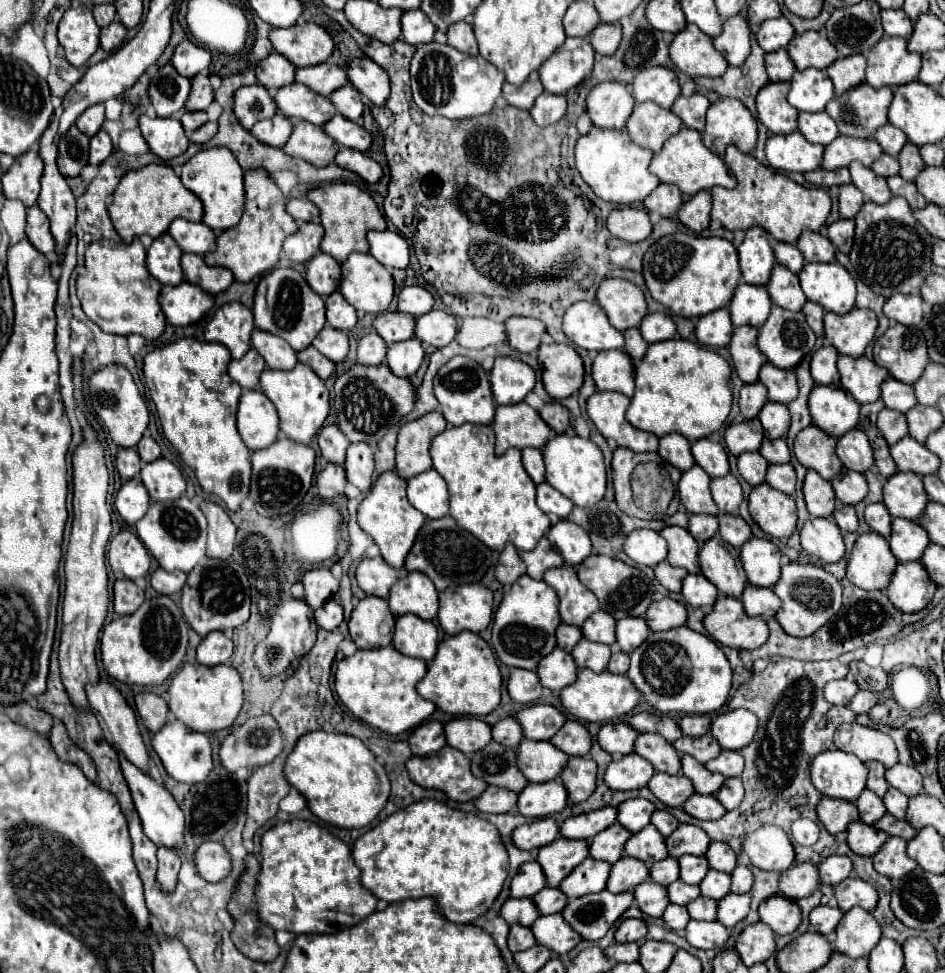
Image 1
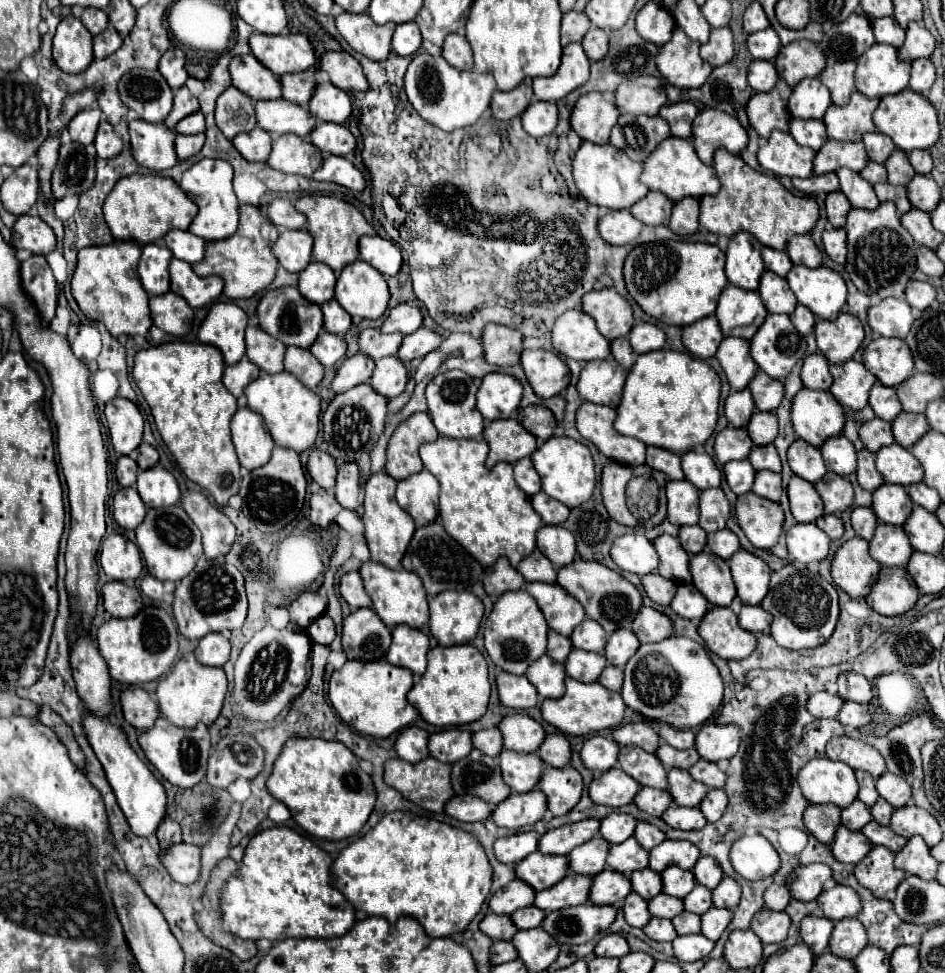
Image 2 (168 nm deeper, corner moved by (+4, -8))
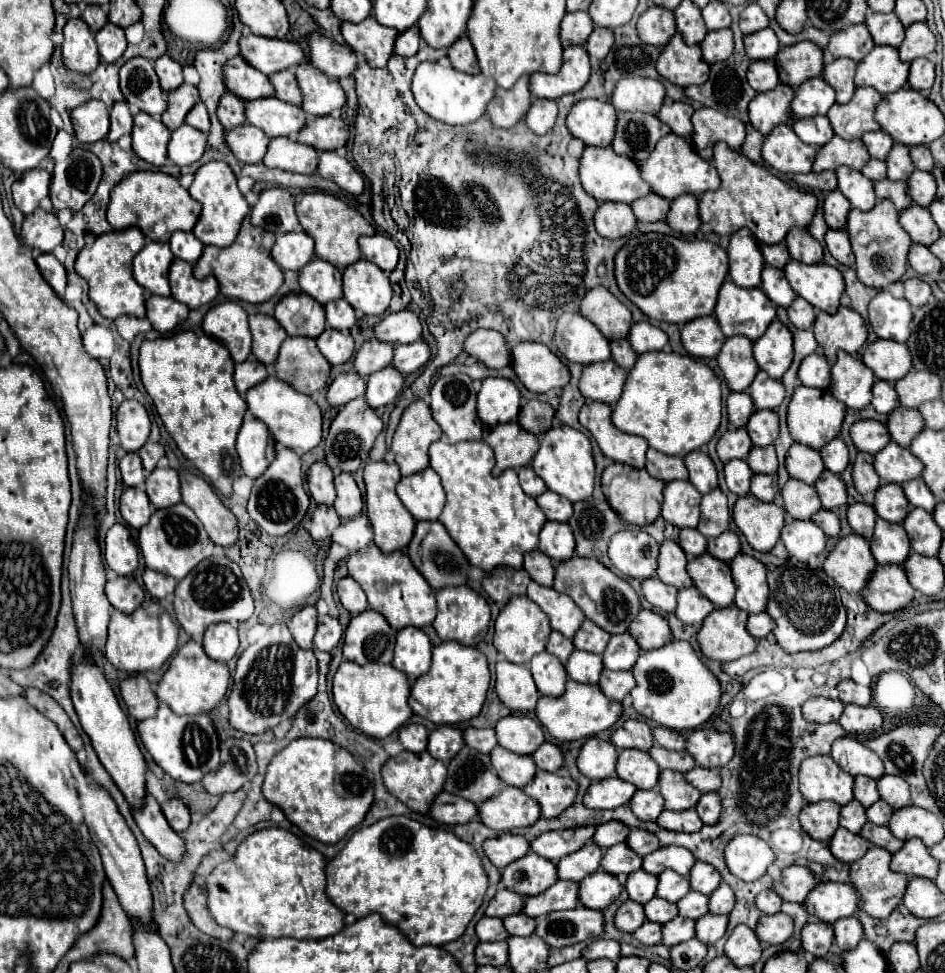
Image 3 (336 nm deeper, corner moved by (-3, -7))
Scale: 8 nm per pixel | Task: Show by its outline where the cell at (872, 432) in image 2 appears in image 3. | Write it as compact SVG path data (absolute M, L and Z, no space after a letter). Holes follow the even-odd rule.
M859 420L851 426L851 438L861 452L877 454L891 440L889 430L879 420Z

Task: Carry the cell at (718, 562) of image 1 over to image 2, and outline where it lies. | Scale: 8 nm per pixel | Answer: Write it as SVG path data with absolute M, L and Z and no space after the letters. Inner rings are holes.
M704 549L698 555L692 555L690 573L694 587L706 597L712 607L726 607L736 597L736 587L732 583L728 563L724 559L718 559L712 551Z

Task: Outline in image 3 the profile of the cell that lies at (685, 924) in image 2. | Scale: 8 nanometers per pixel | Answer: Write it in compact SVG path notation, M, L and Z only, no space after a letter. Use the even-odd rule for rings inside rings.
M673 918L663 926L663 944L665 946L675 946L679 942L695 938L695 922L691 918Z

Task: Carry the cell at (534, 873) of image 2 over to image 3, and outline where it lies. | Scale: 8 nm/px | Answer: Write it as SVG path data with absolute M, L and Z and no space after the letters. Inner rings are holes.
M533 852L525 854L523 858L511 862L501 876L501 886L527 896L537 896L545 892L553 882L557 882L557 864L541 858Z

